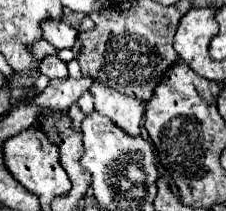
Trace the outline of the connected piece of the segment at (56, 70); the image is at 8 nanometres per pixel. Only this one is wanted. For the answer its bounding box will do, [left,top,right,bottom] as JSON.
[40,54,68,80]

